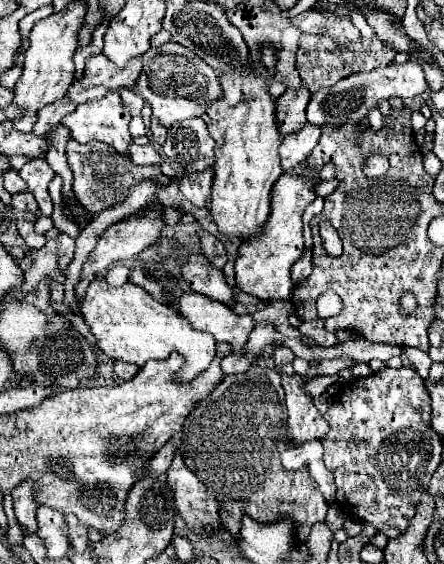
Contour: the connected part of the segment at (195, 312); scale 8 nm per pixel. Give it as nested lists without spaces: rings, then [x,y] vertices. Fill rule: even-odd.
[[[187,290],[181,298],[175,298],[169,292],[169,298],[177,302],[179,314],[187,318],[195,330],[211,332],[217,342],[229,344],[233,354],[245,352],[245,342],[253,330],[251,316],[237,316],[227,306],[221,306],[221,302],[213,302],[211,298],[203,298],[191,290]]]

